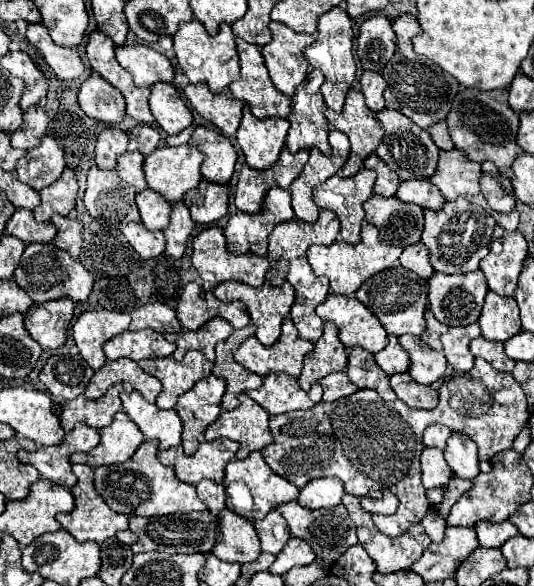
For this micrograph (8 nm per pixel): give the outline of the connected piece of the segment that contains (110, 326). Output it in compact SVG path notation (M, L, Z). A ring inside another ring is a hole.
M86 311L82 313L72 331L74 331L74 343L80 349L80 355L84 361L96 371L106 363L106 355L102 351L102 345L110 341L112 337L128 331L130 315L128 313L116 313L116 311Z

